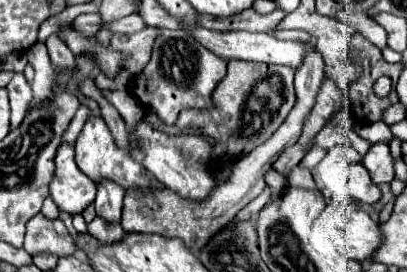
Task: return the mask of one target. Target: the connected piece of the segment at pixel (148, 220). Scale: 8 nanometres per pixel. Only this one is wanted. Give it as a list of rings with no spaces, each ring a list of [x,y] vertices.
[[[316,51],[316,55],[312,55],[312,59],[308,59],[308,63],[304,63],[304,67],[300,67],[300,71],[296,71],[294,85],[296,85],[298,103],[290,111],[288,119],[268,139],[268,143],[262,143],[260,147],[256,147],[252,153],[248,153],[244,159],[240,159],[236,163],[230,181],[222,183],[222,187],[216,187],[216,191],[212,191],[212,195],[208,197],[208,203],[186,203],[186,199],[180,199],[180,195],[176,195],[168,187],[156,187],[152,191],[152,197],[150,195],[140,197],[136,189],[128,191],[124,197],[124,215],[122,215],[124,231],[128,231],[128,233],[156,233],[156,235],[162,235],[168,239],[182,239],[186,243],[186,247],[192,251],[204,249],[206,243],[216,233],[220,233],[224,227],[228,227],[232,223],[232,219],[236,217],[236,213],[240,209],[244,209],[252,199],[256,199],[264,191],[264,187],[266,187],[264,175],[268,173],[272,163],[280,157],[280,153],[298,141],[298,137],[302,133],[304,117],[314,105],[314,97],[320,89],[322,79],[324,79],[324,59],[320,59],[320,55]]]

